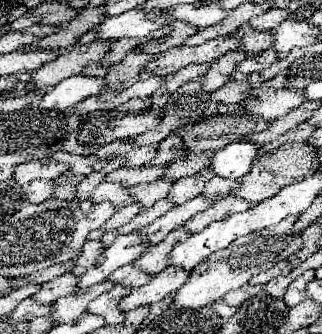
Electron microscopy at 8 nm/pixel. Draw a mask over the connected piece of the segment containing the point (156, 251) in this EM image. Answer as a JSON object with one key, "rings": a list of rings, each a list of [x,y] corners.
{"rings":[[[177,228],[173,230],[163,242],[155,244],[147,254],[143,254],[141,258],[137,258],[133,264],[135,266],[141,266],[145,272],[151,272],[151,274],[157,274],[161,270],[165,270],[167,266],[171,266],[171,260],[169,260],[169,252],[173,250],[173,246],[177,242],[181,242],[183,238],[189,238],[191,232],[187,232],[185,228]]]}

